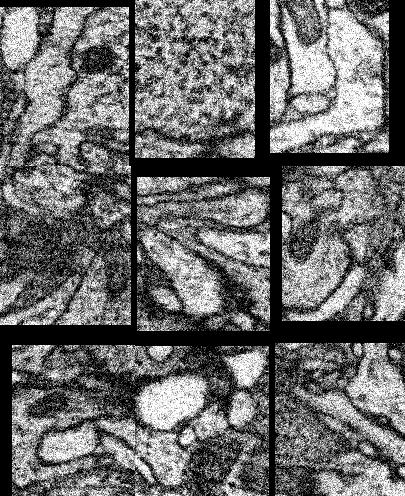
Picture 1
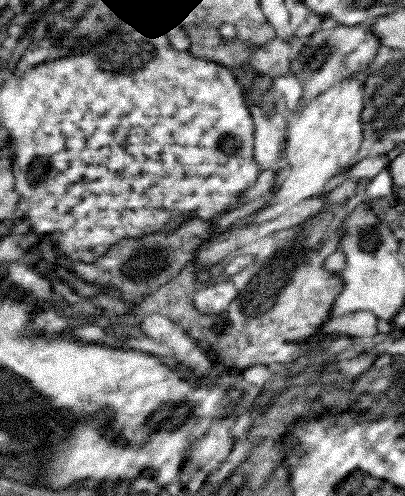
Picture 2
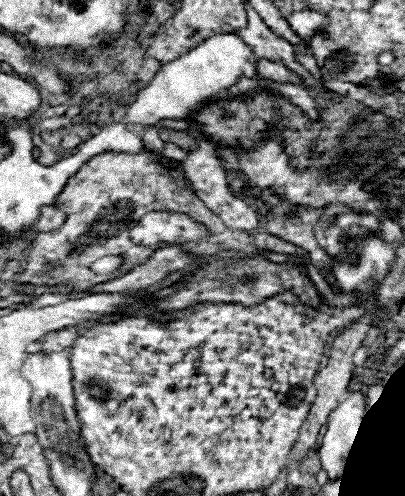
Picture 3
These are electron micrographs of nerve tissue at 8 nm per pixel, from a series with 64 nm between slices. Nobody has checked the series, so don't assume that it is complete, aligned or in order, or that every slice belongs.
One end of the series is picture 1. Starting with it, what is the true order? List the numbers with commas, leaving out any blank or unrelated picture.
1, 3, 2

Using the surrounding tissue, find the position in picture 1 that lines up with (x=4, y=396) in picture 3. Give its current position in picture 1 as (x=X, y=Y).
(x=349, y=51)

